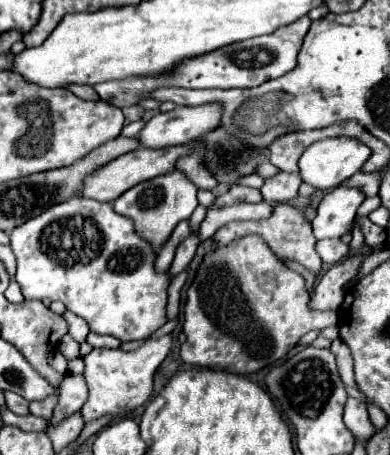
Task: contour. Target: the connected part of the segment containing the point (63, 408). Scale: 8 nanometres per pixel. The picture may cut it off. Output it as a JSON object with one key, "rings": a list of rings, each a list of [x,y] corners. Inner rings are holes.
{"rings":[[[67,374],[59,388],[59,402],[53,410],[53,416],[47,420],[47,424],[59,424],[67,416],[79,412],[85,400],[87,400],[87,384],[83,376]]]}

